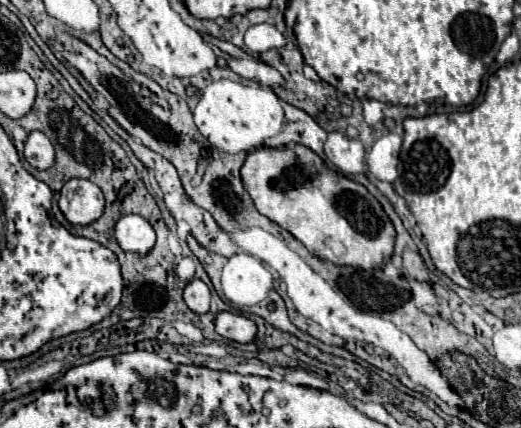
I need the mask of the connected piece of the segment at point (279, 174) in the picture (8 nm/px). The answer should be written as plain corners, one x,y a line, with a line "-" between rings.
260,147
246,155
246,161
240,169
242,183
250,193
256,209
280,225
282,229
290,231
298,241
306,245
306,249
320,259
332,261
336,265
352,265
362,269
374,269
384,263
394,251
394,225
382,211
380,203
368,193
366,187
360,183
344,177
342,173
330,169
314,151
298,149
298,147

